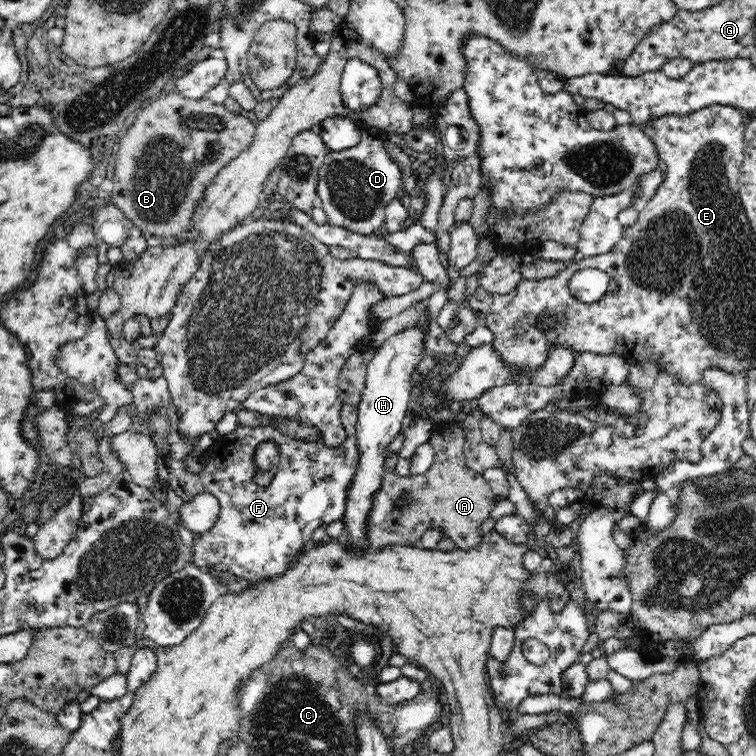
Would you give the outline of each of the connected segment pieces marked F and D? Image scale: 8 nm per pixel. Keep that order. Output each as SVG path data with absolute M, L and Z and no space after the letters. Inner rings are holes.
M343 403L341 418L346 438L337 447L324 445L322 436L316 440L292 439L268 425L238 425L202 454L203 471L194 475L184 467L184 461L172 458L164 449L169 428L166 409L150 410L147 429L158 451L158 484L172 488L184 501L200 492L210 492L219 500L216 524L206 532L194 533L191 561L200 569L227 570L250 582L270 579L290 567L295 556L311 542L316 528L343 518L346 490L356 476L360 455L356 446L357 405ZM267 440L278 443L281 460L274 478L263 487L252 479L252 454L255 444Z
M369 126L355 147L328 153L319 168L316 191L319 205L326 212L327 223L362 236L374 235L374 230L382 226L386 206L397 198L404 184L400 166L386 153L383 147L386 138L382 139L378 131Z

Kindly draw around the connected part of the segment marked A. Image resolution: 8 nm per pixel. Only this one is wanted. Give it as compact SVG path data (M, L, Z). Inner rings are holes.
M450 424L440 430L432 429L429 441L435 450L435 462L424 474L402 477L398 473L394 474L394 470L385 470L381 476L380 488L373 496L372 508L368 511L367 540L370 542L370 550L376 550L380 546L414 547L416 541L421 540L422 534L430 528L440 528L443 536L451 538L457 548L470 550L481 544L483 536L480 533L480 524L492 516L498 496L493 493L485 478L465 463L464 438L464 430L458 424Z

